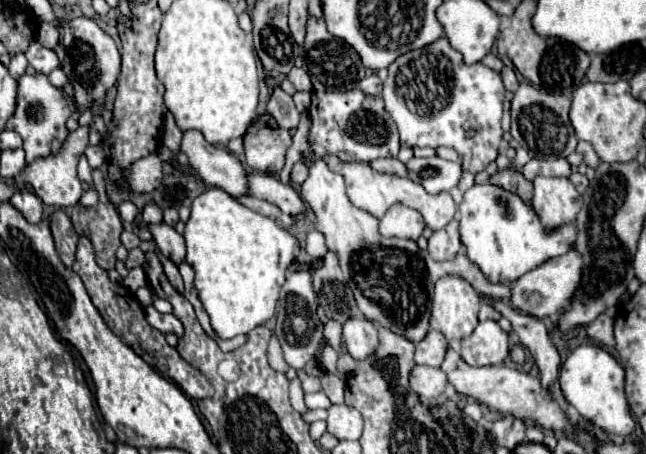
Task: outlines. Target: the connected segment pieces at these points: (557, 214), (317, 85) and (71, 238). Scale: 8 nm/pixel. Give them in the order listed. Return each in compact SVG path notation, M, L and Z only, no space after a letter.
M534 178L532 208L544 222L544 228L554 230L562 224L574 222L580 212L582 196L568 178Z
M308 18L308 26L306 26L306 42L304 42L304 52L306 52L306 66L308 66L308 74L312 78L314 90L352 90L358 88L360 80L366 76L366 68L360 62L358 52L346 44L340 38L334 38L328 30L326 30L326 22L322 18Z
M58 210L52 214L50 228L52 228L52 236L56 242L56 250L60 254L60 260L64 262L66 268L72 268L74 252L76 252L76 244L78 244L78 234L74 232L70 218L62 210Z

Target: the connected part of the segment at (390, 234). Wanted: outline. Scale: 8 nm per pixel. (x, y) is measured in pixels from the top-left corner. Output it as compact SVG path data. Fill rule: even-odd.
M394 204L380 218L380 234L384 238L408 238L418 240L424 230L424 218L418 210L408 208L404 204Z

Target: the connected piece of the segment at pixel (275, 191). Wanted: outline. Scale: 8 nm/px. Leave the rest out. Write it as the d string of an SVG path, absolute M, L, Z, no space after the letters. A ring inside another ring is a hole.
M248 174L248 188L252 196L276 204L282 212L294 216L296 220L306 218L306 202L294 192L292 186L282 184L272 174Z

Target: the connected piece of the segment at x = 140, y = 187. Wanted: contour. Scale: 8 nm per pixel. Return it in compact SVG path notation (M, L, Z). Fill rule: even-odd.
M150 154L132 164L126 172L132 192L152 192L162 182L162 160L158 154Z

